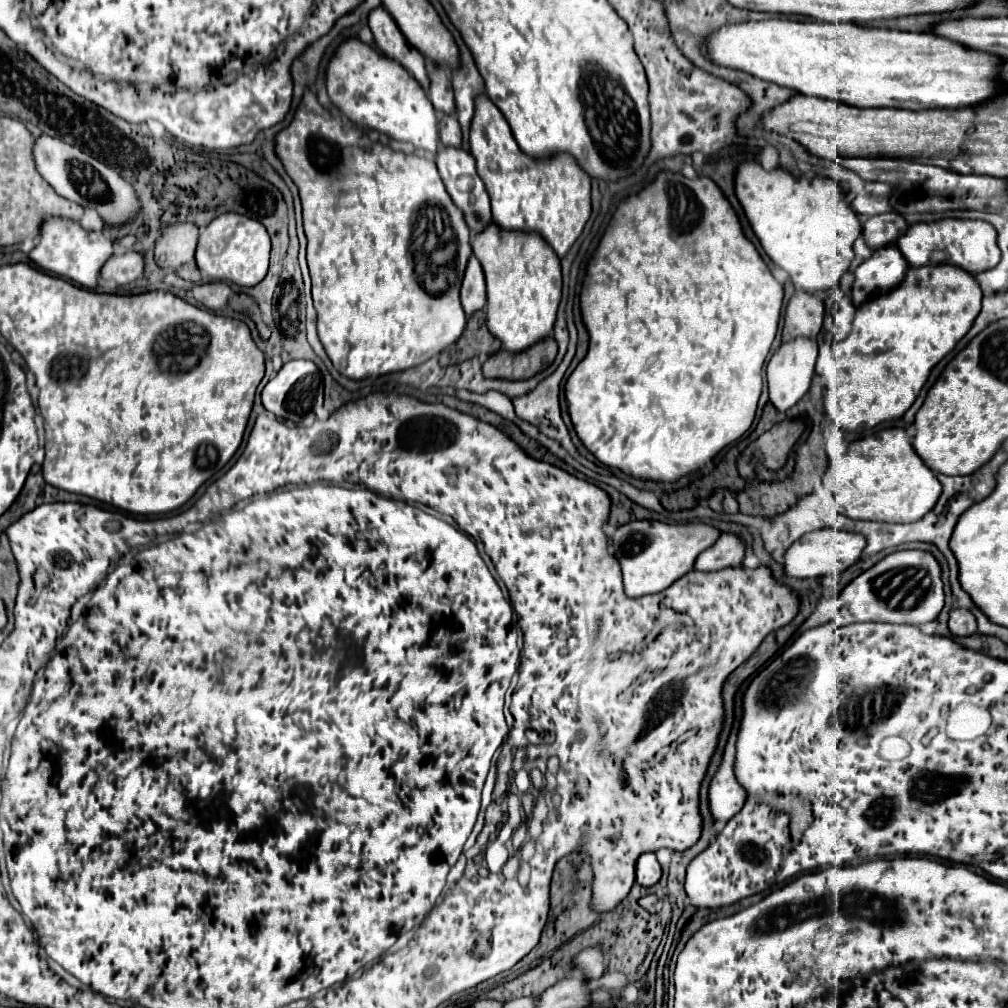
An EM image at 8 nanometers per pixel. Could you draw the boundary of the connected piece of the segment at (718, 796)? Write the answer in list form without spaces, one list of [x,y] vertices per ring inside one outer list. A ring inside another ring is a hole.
[[[732,736],[726,744],[722,766],[710,782],[710,810],[714,820],[728,822],[746,802],[746,788],[734,776],[736,738]]]

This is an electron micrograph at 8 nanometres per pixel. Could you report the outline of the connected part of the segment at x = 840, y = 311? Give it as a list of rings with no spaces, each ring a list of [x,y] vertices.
[[[844,296],[836,308],[834,308],[834,338],[844,340],[848,336],[848,330],[852,328],[852,314],[854,314],[854,304],[850,296]]]

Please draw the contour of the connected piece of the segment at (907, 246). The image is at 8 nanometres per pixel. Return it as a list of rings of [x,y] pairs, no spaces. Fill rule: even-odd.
[[[946,218],[936,222],[918,222],[908,224],[908,230],[898,238],[896,246],[904,254],[910,266],[926,266],[930,264],[932,250],[950,252],[952,262],[962,266],[968,272],[980,272],[996,266],[1000,262],[1000,250],[996,244],[996,228],[984,220],[958,220],[958,218]],[[962,256],[962,258],[956,258]]]

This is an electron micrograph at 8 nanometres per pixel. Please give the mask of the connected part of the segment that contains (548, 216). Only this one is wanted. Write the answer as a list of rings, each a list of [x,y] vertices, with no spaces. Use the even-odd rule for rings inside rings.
[[[480,94],[474,100],[474,118],[470,124],[470,154],[476,160],[476,172],[490,196],[492,218],[506,230],[540,232],[542,238],[564,256],[580,236],[590,218],[590,176],[570,154],[554,154],[536,162],[520,150],[502,112]]]

